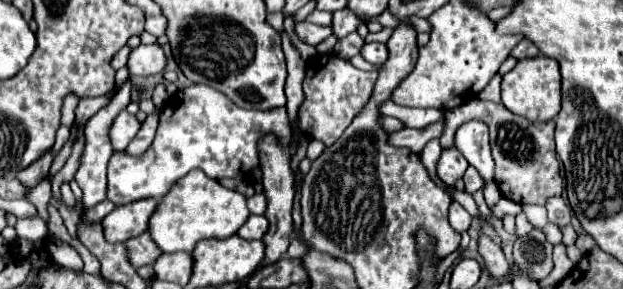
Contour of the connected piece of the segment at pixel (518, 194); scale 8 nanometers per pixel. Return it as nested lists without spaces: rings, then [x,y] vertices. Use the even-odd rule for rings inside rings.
[[[472,98],[456,110],[444,114],[444,130],[440,134],[440,146],[454,146],[454,132],[460,124],[468,120],[480,120],[490,130],[490,148],[494,158],[494,180],[502,196],[518,204],[544,204],[550,196],[560,196],[564,182],[560,176],[560,162],[554,150],[554,122],[530,122],[522,116],[512,114],[504,104],[486,102]]]

